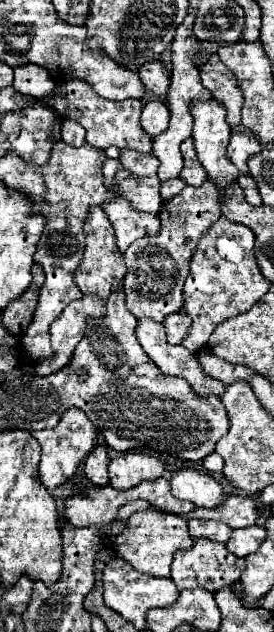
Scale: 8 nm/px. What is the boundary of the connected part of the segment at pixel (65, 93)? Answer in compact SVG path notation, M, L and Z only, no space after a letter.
M72 79L60 85L60 95L52 91L50 97L44 99L50 107L54 107L62 117L70 117L78 121L86 129L86 141L98 149L108 149L112 145L116 147L130 147L138 153L152 153L152 139L142 131L140 127L140 111L142 101L138 99L124 99L124 101L108 101L102 99L98 93L92 91L92 87L86 81Z

